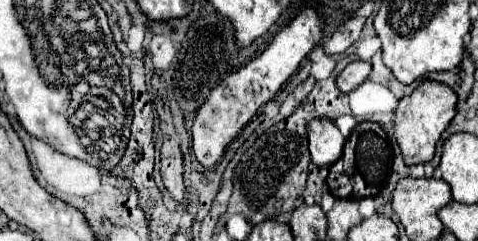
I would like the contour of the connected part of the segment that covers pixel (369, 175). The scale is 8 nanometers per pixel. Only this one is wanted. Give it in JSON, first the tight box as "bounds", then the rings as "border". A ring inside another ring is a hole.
{"bounds":[327,121,409,199],"border":[[[361,121],[351,131],[351,135],[343,147],[341,159],[337,159],[329,167],[327,185],[337,199],[377,197],[387,187],[389,177],[393,173],[397,175],[397,179],[407,177],[409,167],[405,165],[405,161],[401,157],[401,149],[397,147],[397,141],[391,133],[391,127],[385,127],[385,125],[375,123],[375,121]]]}

